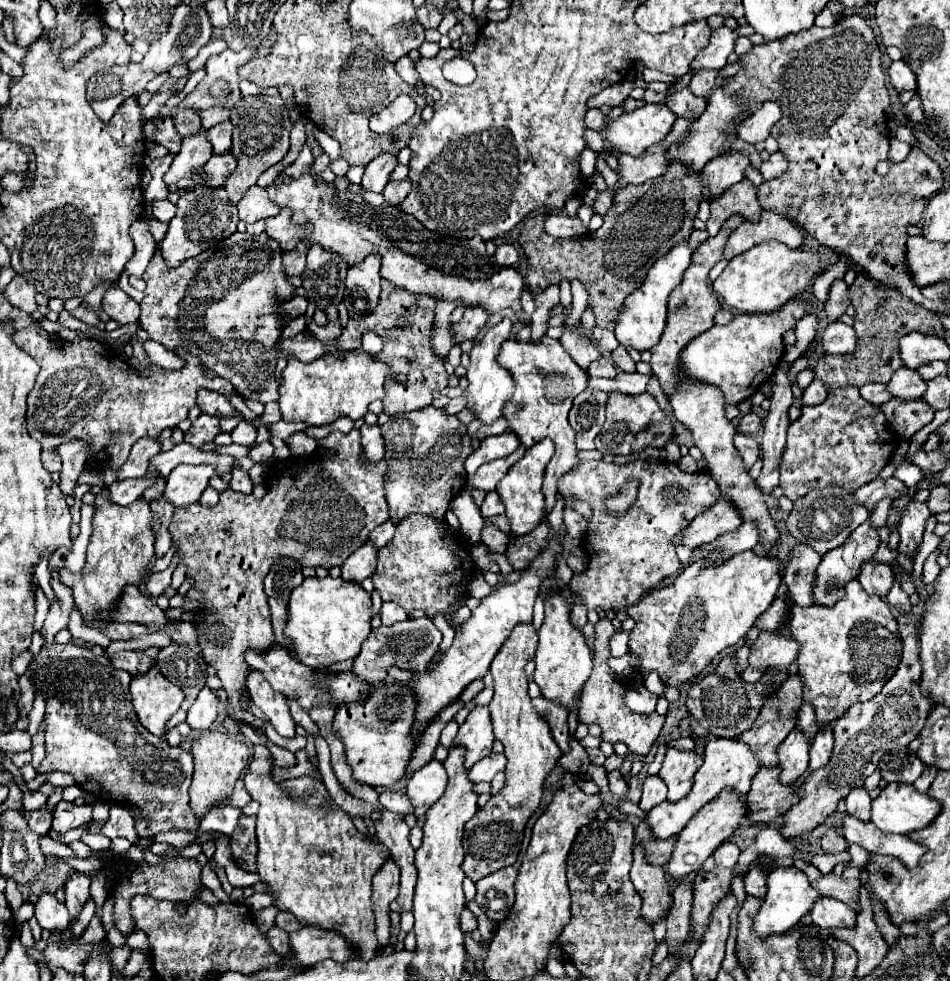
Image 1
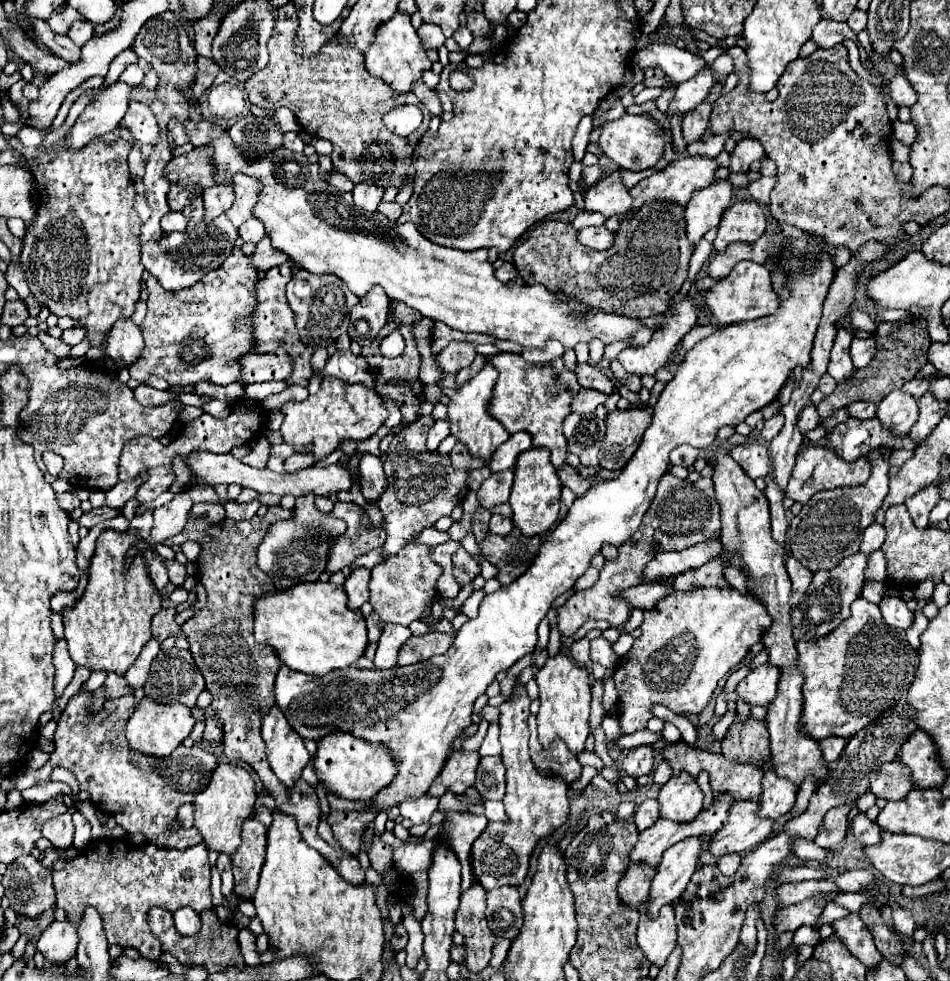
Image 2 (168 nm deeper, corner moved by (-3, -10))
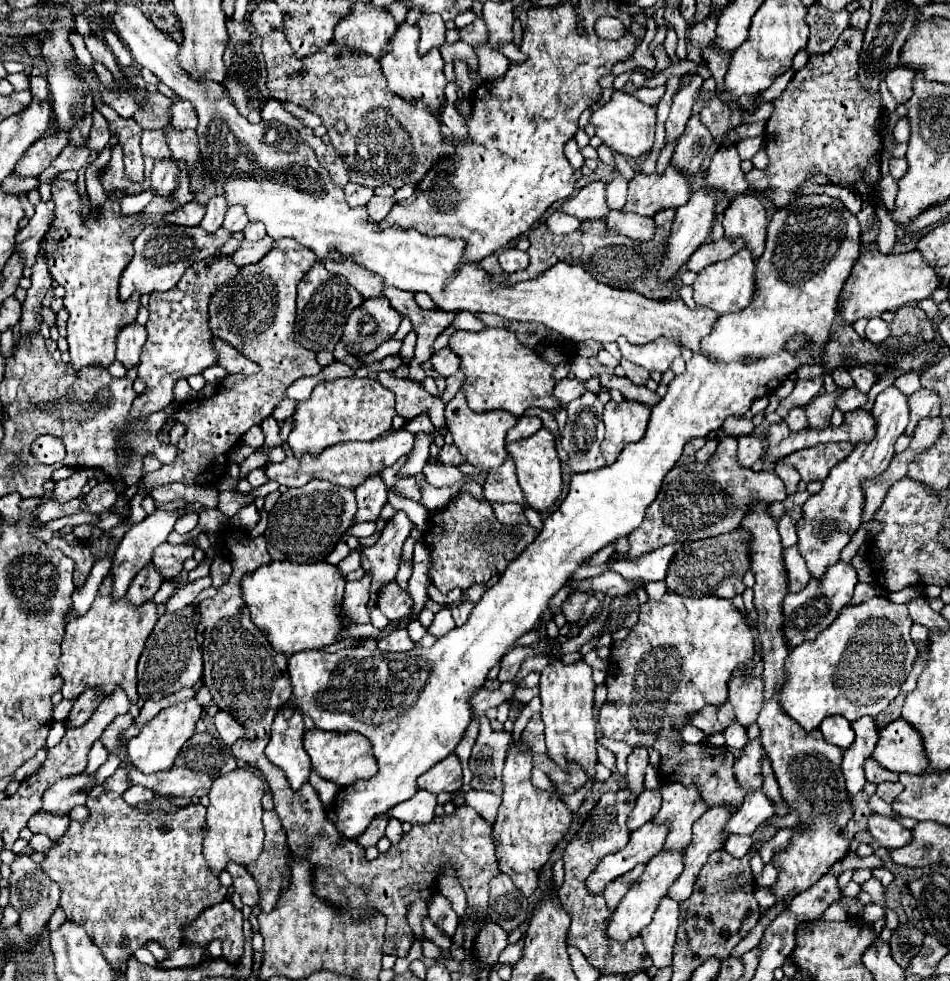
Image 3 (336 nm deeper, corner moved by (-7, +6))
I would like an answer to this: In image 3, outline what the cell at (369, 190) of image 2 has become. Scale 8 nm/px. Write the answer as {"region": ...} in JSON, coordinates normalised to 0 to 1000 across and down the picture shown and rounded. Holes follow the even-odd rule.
{"region":[[[372,186],[363,188],[363,190],[361,190],[361,196],[363,196],[363,204],[365,204],[365,208],[367,208],[369,212],[384,210],[384,208],[391,204],[391,200],[393,200],[393,192],[382,192],[382,190],[372,188]]]}

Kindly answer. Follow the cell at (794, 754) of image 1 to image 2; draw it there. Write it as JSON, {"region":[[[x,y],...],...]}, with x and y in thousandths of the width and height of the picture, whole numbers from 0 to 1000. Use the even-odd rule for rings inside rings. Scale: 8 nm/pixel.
{"region":[[[809,783],[803,791],[803,805],[801,805],[801,826],[799,832],[803,834],[814,834],[818,836],[820,832],[828,830],[839,813],[839,801],[828,795],[818,791],[816,783]]]}

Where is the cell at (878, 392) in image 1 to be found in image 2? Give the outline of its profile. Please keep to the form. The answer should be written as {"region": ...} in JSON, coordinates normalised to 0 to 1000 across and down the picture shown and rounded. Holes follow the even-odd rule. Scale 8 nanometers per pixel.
{"region":[[[904,408],[904,410],[894,412],[894,414],[892,414],[892,418],[894,418],[894,422],[896,422],[898,426],[911,428],[911,426],[921,426],[923,414],[921,414],[921,412],[917,412],[917,410],[908,410],[908,408]]]}

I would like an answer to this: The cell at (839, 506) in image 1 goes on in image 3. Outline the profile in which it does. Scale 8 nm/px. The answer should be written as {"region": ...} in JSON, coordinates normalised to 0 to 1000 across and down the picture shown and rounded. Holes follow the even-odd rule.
{"region":[[[936,393],[923,404],[917,424],[923,430],[921,446],[917,451],[904,451],[900,459],[892,465],[892,469],[885,469],[873,481],[873,485],[866,491],[866,499],[862,504],[856,504],[845,516],[845,528],[843,528],[845,534],[839,536],[841,546],[839,559],[852,577],[854,589],[864,591],[866,583],[871,583],[875,575],[883,573],[885,561],[892,557],[898,542],[902,542],[902,538],[906,536],[906,524],[911,512],[906,491],[925,485],[925,481],[929,481],[936,475],[938,467],[942,465],[940,453],[953,440],[953,434],[957,430],[955,404],[951,404],[942,393]]]}

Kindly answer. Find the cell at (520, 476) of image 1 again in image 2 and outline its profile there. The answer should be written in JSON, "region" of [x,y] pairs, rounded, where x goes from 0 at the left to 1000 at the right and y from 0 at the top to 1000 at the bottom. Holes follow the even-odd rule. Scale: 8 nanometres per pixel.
{"region":[[[559,457],[551,461],[542,473],[542,493],[536,506],[536,514],[540,520],[540,534],[553,546],[576,542],[584,534],[586,524],[588,524],[588,504],[591,504],[591,489],[578,469],[578,459]]]}

